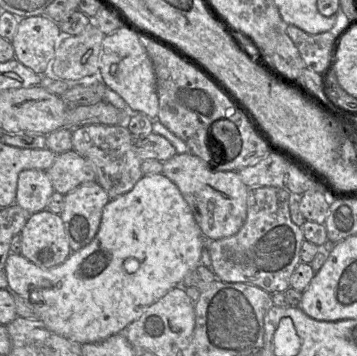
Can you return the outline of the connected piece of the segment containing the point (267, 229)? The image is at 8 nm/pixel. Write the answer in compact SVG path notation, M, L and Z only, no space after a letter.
M271 186L249 188L247 197L247 217L240 230L230 237L210 241L208 250L211 269L218 280L228 283L244 283L257 286L270 294L283 293L290 288L290 278L301 263L301 247L305 240L301 227L290 216L290 196L288 191Z

